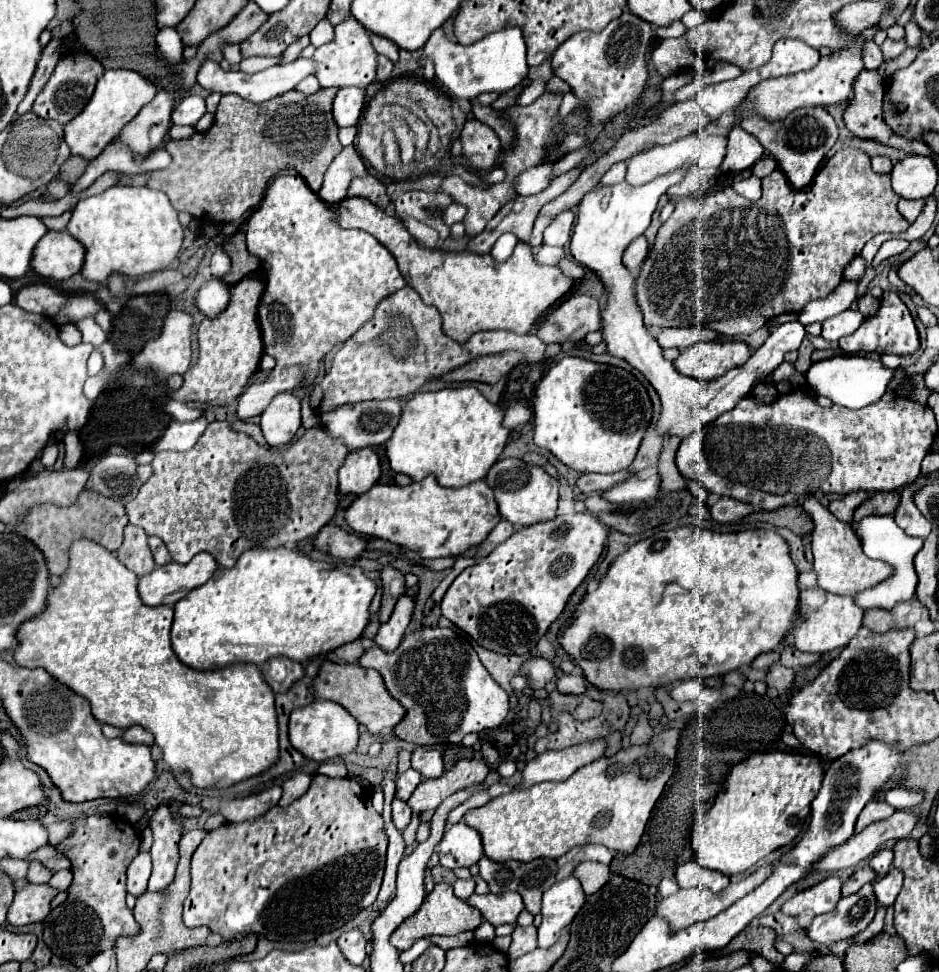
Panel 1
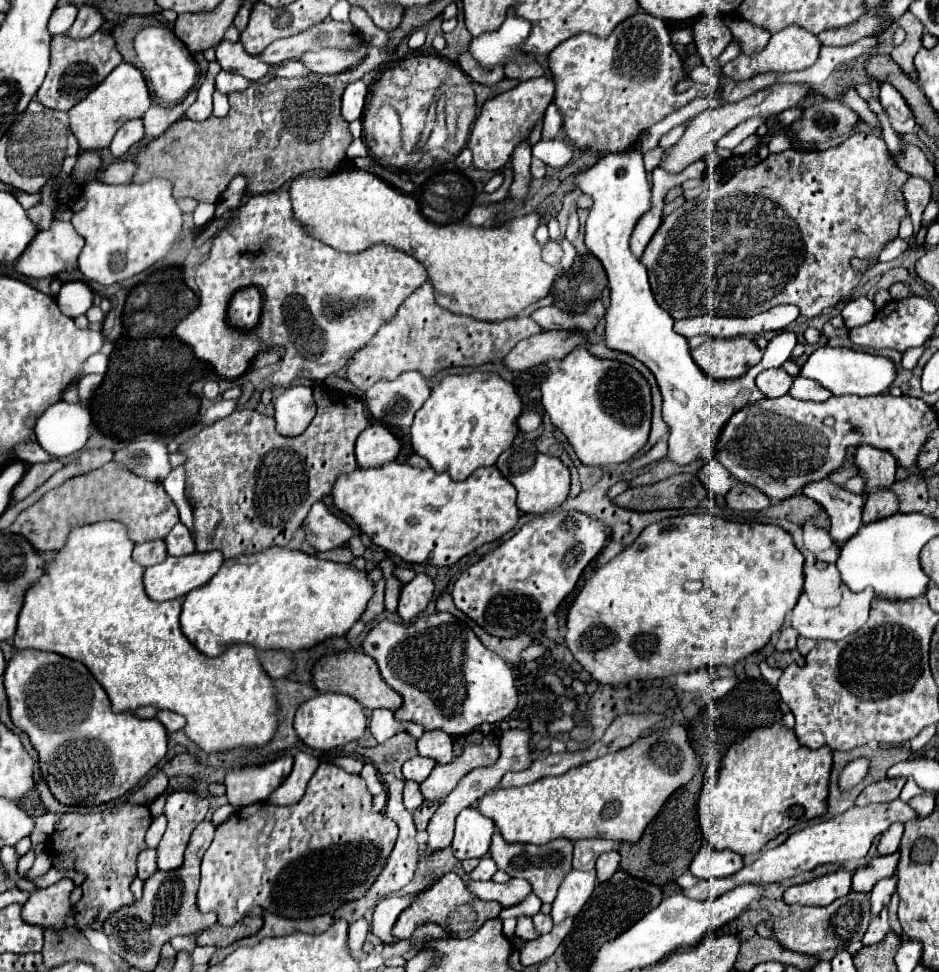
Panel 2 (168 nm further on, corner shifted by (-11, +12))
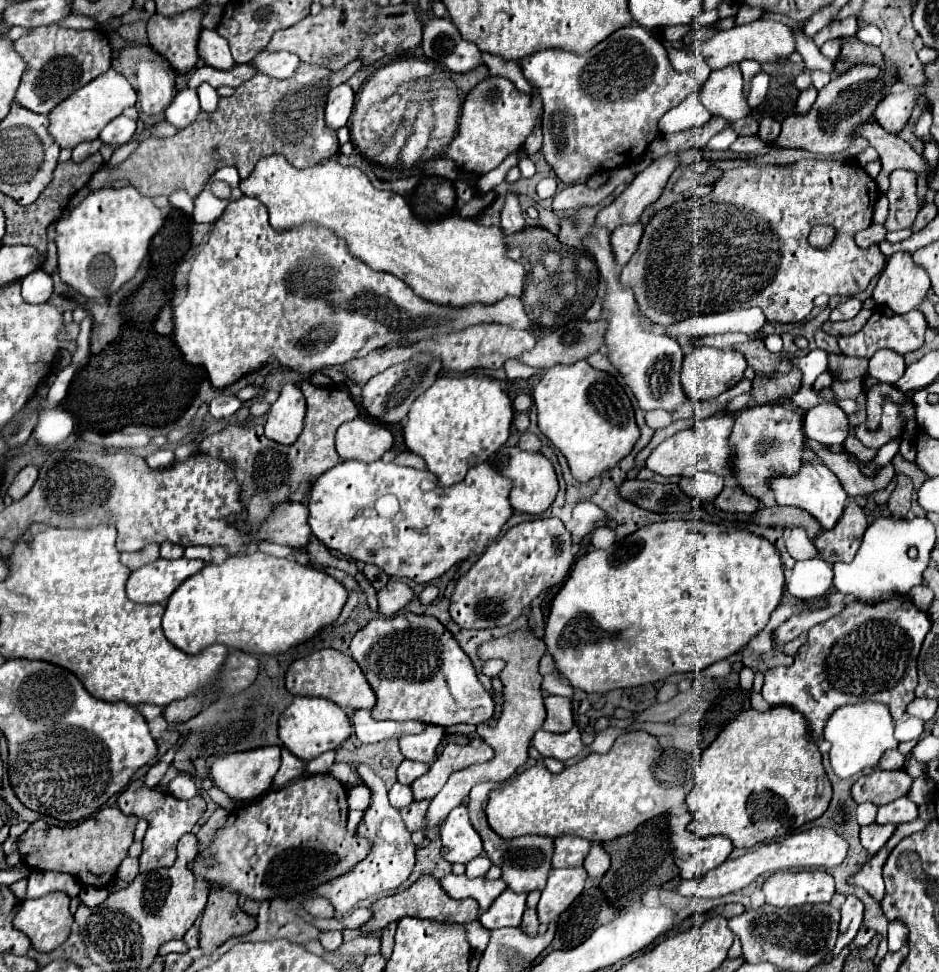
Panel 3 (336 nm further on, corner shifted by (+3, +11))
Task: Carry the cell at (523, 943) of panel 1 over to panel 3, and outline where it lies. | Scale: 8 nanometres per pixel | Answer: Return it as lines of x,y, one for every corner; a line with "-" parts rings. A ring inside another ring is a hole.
525,909
523,921
521,921
521,931
525,931
527,935
535,935
537,933
537,927
539,927
537,911
535,909

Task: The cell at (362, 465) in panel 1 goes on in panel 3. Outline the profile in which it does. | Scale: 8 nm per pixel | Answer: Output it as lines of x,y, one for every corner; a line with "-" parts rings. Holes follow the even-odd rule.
363,417
347,421
337,429
337,453
345,461
377,461
393,445
389,429

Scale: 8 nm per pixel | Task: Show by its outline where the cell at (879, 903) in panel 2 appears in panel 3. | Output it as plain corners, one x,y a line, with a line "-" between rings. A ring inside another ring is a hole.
849,895
841,907
841,937
837,939
837,945
831,955
839,955
841,949
853,941
863,923
863,913
865,913
863,901
859,901
859,897
855,895

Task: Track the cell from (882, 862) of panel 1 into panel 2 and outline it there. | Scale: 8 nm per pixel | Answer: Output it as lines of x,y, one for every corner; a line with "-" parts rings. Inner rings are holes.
891,824
891,828
887,828
887,832
881,834
879,854
893,854
893,852
897,852
901,836
903,836
903,824

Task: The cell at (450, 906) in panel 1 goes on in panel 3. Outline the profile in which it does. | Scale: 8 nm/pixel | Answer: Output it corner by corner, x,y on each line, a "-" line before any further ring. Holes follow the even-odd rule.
425,875
421,877
419,881
415,881
411,885
411,889
405,889
401,893
395,893
391,897
385,897
385,899
379,899
371,905
373,909
373,919
369,923
365,923
361,927
363,933
371,935
371,933
381,933
385,929
385,925
389,925
391,921
399,921
403,917
417,917
417,919
429,919
429,921
439,921
439,923
471,923
479,917
479,903
473,901
473,899
461,899
461,901
455,901
451,899
441,883
431,877
431,875

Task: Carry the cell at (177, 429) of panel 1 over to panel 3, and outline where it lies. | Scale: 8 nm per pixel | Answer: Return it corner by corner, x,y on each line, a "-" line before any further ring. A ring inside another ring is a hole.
217,395
215,403
211,403
209,407
217,419
227,419
241,407
241,401
233,395

